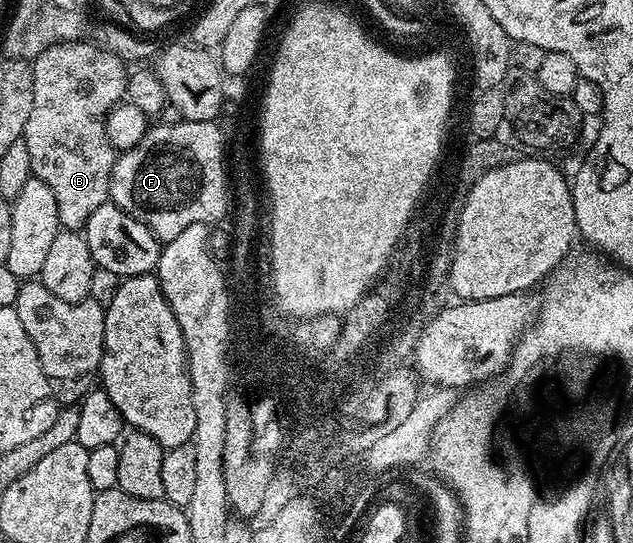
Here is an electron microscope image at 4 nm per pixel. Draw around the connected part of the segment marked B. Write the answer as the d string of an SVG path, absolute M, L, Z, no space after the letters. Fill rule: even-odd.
M88 40L48 46L32 60L32 114L22 131L28 146L33 179L44 182L56 198L62 228L85 229L88 214L107 203L116 150L108 142L106 117L126 95L127 65L116 55Z

